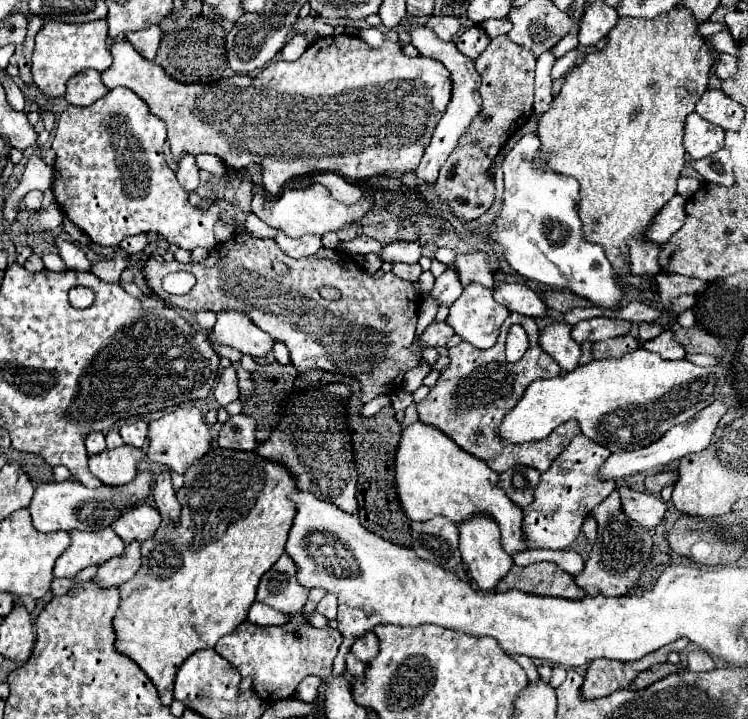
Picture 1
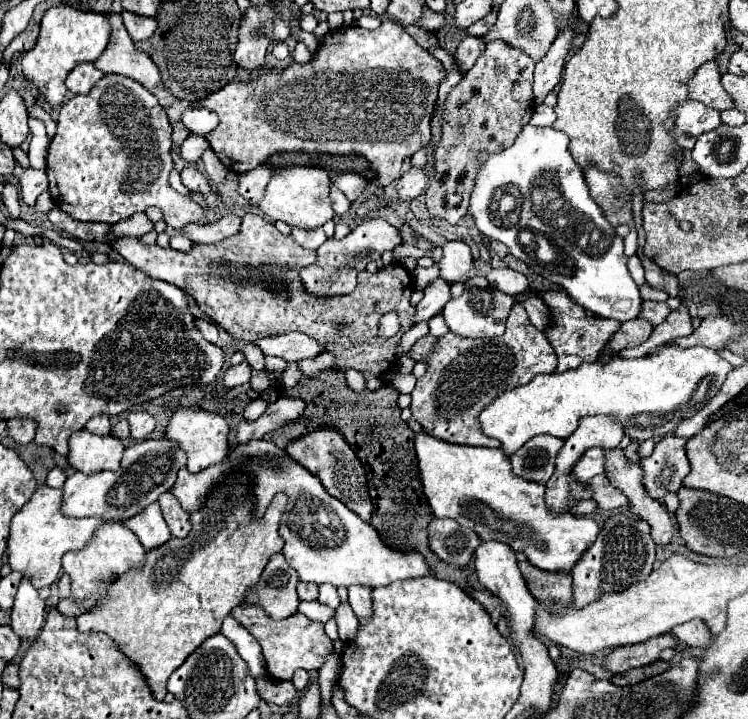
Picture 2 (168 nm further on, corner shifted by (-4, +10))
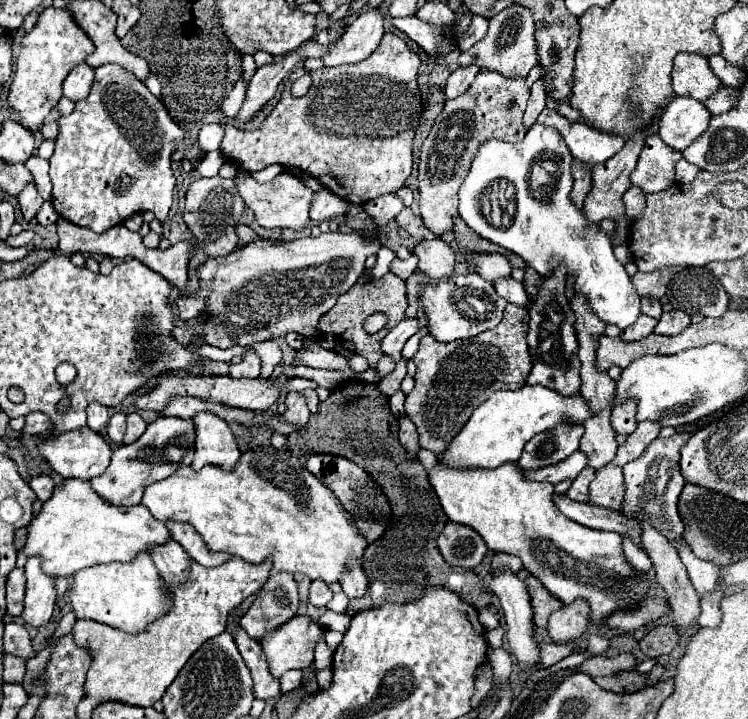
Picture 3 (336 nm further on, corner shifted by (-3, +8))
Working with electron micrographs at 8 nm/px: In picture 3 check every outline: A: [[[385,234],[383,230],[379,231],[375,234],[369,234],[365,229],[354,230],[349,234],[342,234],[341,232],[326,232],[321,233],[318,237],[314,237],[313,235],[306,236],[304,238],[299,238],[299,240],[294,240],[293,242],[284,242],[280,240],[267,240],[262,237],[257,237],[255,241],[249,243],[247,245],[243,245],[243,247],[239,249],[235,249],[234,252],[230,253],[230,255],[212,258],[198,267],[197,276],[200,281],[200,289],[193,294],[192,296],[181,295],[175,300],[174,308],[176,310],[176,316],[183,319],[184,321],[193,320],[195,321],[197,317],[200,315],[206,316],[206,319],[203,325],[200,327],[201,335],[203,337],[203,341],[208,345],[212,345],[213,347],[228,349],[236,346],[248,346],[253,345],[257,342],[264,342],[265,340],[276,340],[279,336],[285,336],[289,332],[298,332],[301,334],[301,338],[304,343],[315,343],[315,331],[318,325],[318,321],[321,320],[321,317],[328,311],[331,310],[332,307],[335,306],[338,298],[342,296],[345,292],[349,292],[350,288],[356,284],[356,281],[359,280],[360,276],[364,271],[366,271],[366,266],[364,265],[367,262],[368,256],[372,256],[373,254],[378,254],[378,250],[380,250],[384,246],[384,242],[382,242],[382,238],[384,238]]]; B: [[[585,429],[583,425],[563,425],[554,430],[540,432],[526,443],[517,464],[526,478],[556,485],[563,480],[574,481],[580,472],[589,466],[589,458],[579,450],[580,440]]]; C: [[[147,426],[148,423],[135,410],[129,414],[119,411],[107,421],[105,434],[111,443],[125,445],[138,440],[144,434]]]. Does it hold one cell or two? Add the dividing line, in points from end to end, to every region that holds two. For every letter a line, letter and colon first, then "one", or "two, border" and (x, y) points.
A: one
B: two, border (578, 450), (576, 449), (551, 465), (533, 470), (523, 470)
C: two, border (126, 414), (126, 427), (121, 439), (122, 443)

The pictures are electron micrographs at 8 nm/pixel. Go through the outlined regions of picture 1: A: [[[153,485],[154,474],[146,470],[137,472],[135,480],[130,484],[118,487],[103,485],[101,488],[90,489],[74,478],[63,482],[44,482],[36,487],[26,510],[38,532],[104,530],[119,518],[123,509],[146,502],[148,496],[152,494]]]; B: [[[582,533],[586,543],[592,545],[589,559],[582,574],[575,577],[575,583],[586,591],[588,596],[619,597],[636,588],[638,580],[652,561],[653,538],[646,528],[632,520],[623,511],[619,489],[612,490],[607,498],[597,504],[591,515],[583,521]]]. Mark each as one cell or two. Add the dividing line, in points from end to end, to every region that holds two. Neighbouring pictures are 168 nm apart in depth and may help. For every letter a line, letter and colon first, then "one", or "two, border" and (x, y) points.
A: one
B: two, border (592, 514), (596, 524), (595, 539), (592, 545)

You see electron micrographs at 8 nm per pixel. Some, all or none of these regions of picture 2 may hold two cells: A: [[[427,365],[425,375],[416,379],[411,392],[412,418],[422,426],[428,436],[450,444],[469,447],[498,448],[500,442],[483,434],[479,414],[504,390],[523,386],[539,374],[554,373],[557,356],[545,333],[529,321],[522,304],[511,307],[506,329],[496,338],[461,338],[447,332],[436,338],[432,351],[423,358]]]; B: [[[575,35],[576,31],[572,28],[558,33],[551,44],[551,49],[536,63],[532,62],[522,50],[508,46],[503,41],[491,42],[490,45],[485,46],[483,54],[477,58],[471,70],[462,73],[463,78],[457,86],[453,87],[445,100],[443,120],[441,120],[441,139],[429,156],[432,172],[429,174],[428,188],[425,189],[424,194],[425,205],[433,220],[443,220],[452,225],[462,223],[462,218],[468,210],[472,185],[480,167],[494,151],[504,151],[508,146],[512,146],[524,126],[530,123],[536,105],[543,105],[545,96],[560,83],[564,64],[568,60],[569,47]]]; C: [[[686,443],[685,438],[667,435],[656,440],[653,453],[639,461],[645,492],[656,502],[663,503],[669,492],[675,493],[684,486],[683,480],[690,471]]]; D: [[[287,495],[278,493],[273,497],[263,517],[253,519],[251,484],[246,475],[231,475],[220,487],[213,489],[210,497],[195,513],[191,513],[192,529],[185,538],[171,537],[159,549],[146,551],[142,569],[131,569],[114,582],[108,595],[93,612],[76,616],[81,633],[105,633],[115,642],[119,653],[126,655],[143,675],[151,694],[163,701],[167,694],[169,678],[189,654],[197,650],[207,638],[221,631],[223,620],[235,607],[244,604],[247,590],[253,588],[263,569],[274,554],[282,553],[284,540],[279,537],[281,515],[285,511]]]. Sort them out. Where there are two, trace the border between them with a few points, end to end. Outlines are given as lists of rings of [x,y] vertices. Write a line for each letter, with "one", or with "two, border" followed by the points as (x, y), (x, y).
A: one
B: two, border (536, 63), (533, 69), (531, 94), (536, 104)
C: one
D: one

